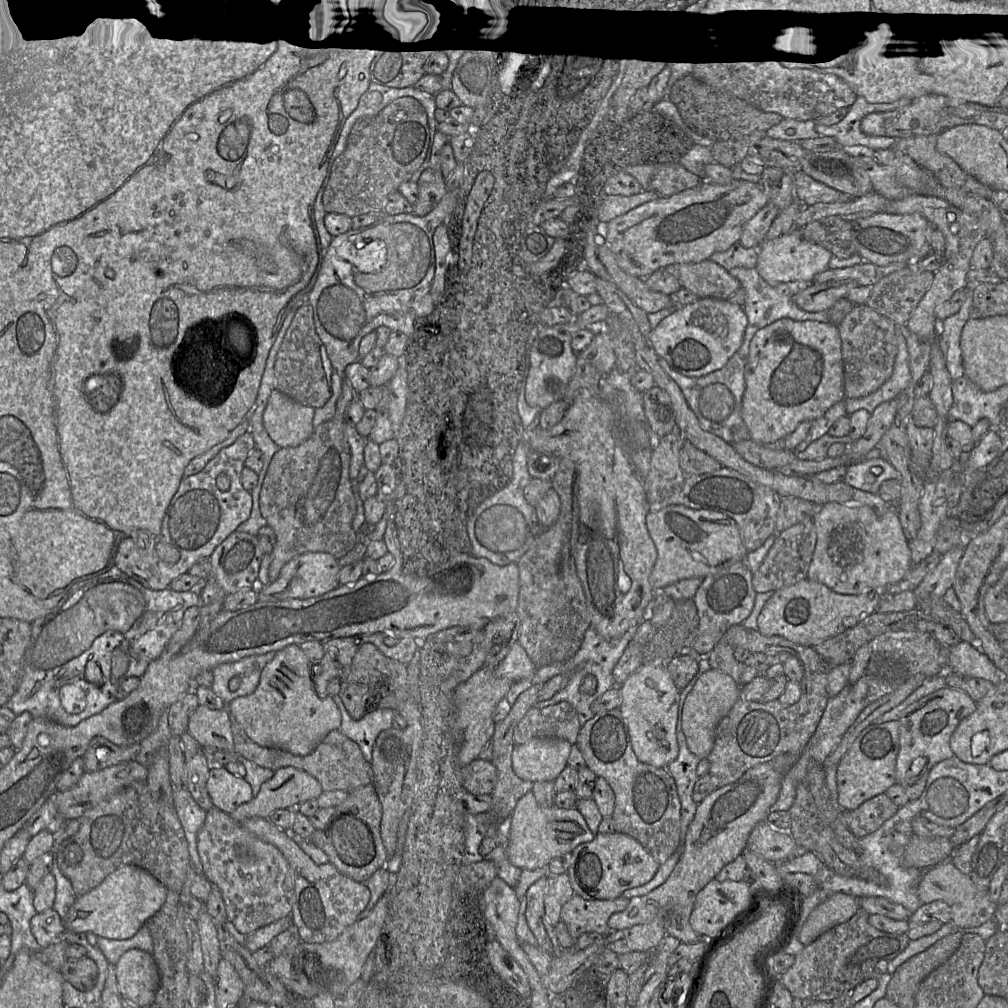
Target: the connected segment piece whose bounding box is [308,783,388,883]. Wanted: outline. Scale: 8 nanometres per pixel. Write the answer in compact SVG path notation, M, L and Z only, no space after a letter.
M373 784L364 785L349 792L347 798L335 807L335 812L327 825L323 829L316 829L308 840L327 854L329 862L340 873L357 882L365 883L378 869L382 869L388 860L381 838L381 818L382 806Z

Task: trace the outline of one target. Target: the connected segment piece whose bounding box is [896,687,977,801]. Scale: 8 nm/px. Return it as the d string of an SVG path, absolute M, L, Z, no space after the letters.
M945 687L911 704L899 719L899 753L896 762L896 784L901 785L910 801L918 799L926 786L931 769L954 756L950 738L958 724L971 715L977 702L966 692Z

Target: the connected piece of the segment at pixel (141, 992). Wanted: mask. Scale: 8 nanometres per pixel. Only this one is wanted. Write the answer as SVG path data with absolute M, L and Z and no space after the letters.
M140 949L126 951L115 964L122 998L139 1007L149 1007L159 986L159 970L152 954Z

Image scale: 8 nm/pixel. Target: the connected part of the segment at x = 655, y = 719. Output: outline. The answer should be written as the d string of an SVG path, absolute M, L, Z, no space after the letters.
M646 661L619 686L622 702L619 710L628 724L632 748L639 761L660 768L667 768L679 753L676 737L677 711L680 690L676 687L666 661Z

